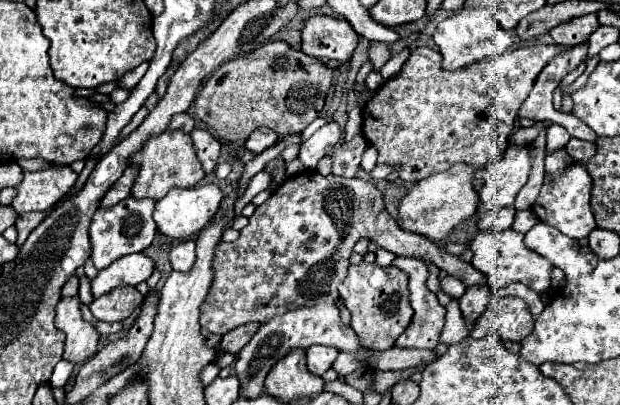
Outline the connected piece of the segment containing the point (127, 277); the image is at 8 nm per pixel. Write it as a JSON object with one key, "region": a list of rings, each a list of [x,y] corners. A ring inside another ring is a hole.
{"region":[[[145,254],[123,256],[111,266],[99,270],[99,274],[91,280],[91,294],[93,298],[99,298],[121,286],[137,286],[139,282],[145,282],[151,276],[153,268],[153,260]]]}

